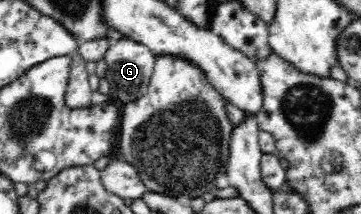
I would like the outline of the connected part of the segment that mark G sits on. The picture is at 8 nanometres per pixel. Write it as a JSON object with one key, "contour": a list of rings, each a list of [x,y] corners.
{"contour":[[[123,37],[110,42],[102,62],[107,63],[106,80],[111,86],[110,100],[127,104],[146,93],[156,55],[148,46]]]}

